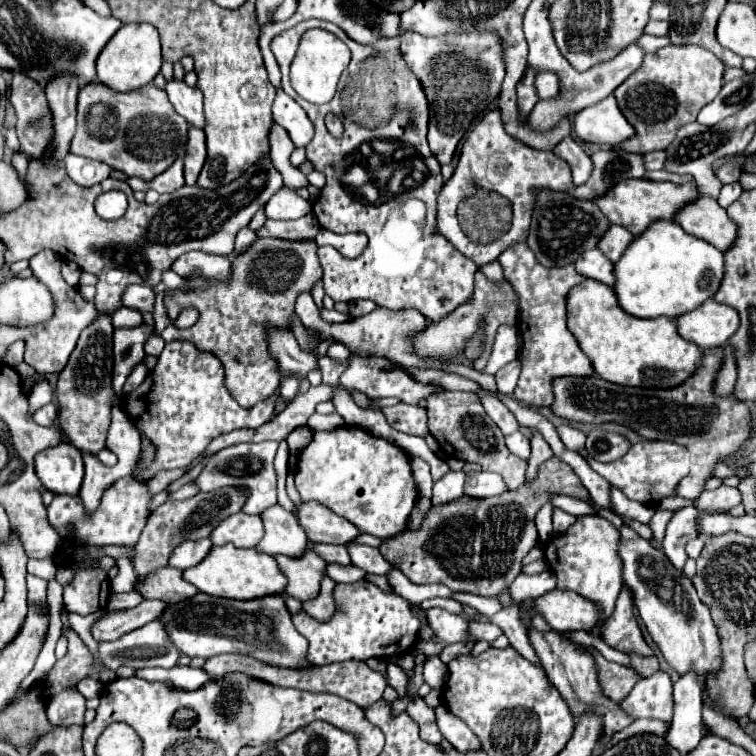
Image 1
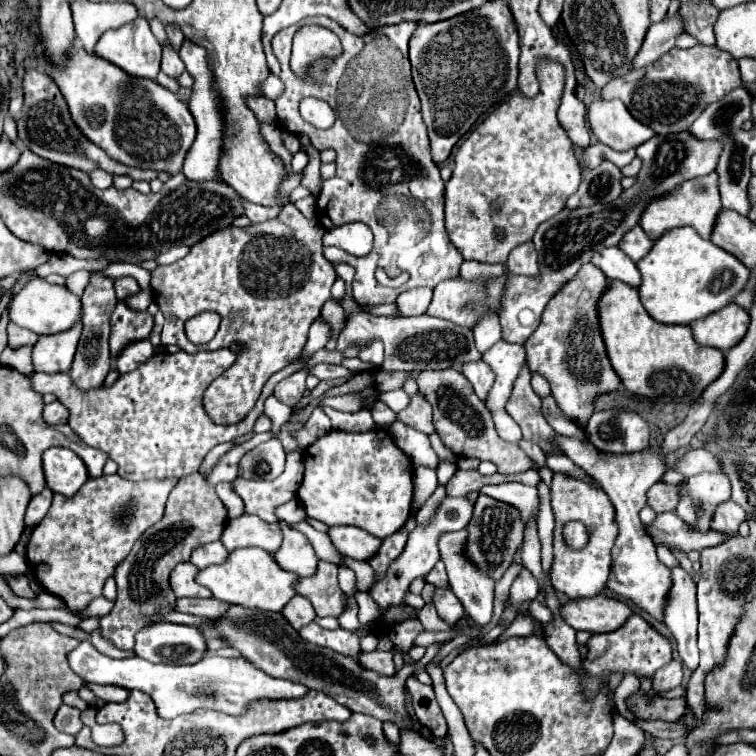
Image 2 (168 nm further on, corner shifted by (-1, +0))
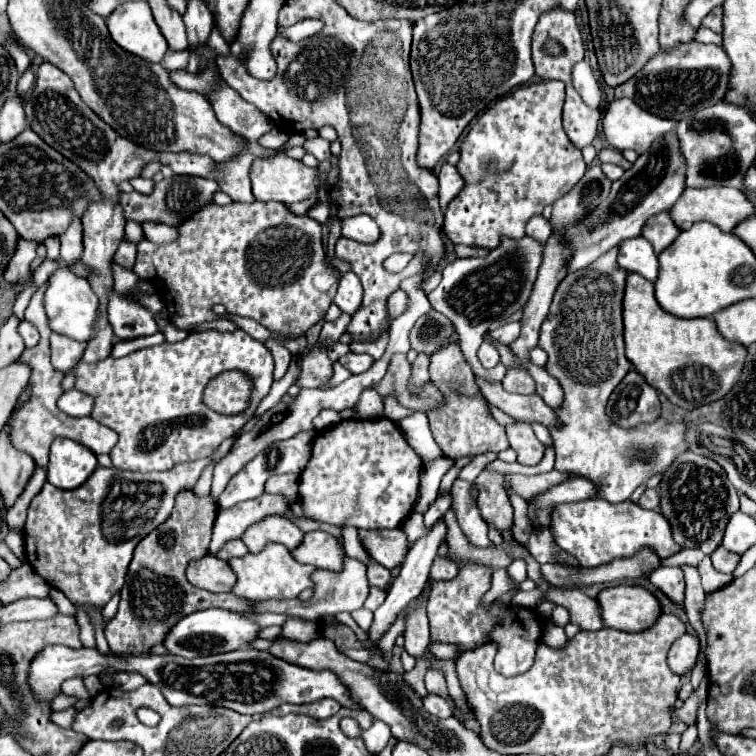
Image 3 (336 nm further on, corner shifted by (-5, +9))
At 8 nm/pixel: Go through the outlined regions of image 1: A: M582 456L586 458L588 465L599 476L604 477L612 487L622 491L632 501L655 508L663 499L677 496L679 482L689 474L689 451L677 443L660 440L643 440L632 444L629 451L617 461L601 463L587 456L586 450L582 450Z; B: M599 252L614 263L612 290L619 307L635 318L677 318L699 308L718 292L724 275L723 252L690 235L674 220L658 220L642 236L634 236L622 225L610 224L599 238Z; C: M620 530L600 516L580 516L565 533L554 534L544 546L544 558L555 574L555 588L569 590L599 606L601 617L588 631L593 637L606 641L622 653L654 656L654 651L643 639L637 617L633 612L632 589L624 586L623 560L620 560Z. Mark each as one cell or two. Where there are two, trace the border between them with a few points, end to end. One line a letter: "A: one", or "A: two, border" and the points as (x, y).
A: one
B: two, border (634, 236), (625, 250), (615, 263)
C: two, border (623, 585), (615, 601), (613, 611), (602, 628), (602, 638)

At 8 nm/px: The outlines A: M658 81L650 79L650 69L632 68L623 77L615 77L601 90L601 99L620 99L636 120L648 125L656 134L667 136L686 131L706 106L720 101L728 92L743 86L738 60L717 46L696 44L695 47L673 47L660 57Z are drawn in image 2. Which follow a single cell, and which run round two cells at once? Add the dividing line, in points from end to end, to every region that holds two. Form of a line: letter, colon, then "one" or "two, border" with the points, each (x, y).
A: one

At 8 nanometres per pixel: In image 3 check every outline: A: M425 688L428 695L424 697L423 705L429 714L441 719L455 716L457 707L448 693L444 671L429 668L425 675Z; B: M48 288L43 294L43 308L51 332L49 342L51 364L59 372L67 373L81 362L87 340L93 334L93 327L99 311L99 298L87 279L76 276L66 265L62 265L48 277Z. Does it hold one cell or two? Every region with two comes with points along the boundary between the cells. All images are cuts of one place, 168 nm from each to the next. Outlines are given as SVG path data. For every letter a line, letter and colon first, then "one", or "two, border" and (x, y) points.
A: two, border (428, 693), (433, 692), (439, 695), (448, 705), (453, 716)
B: two, border (53, 331), (69, 337), (85, 343)

